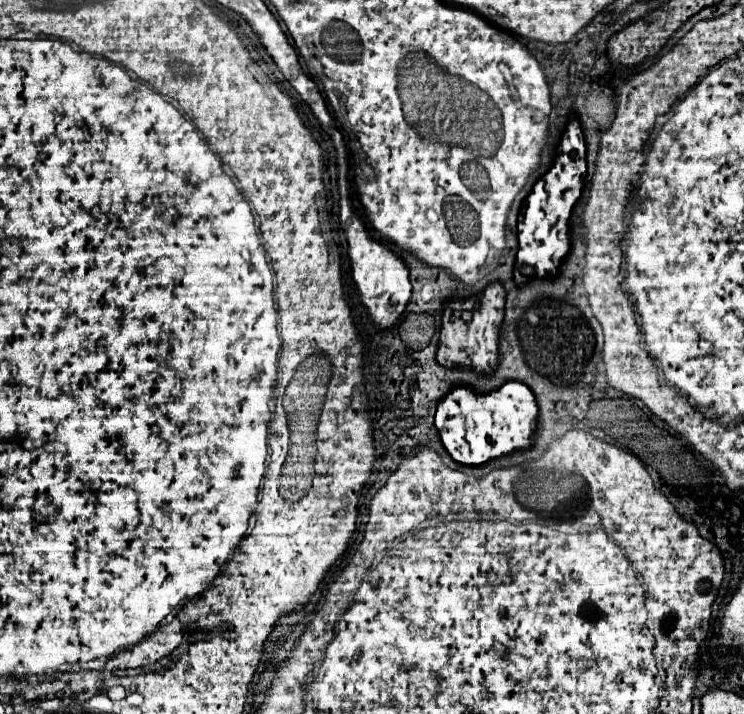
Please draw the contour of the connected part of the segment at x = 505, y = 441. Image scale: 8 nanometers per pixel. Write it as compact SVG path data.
M508 381L500 389L480 395L468 387L452 389L436 409L436 429L444 449L460 465L478 467L486 461L526 451L534 445L538 405L534 393L520 381Z

